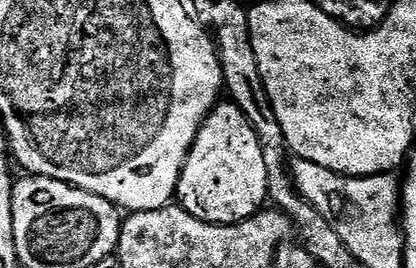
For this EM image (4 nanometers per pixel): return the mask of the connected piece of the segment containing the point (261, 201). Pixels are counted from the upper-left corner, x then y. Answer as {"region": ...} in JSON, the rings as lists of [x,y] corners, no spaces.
{"region":[[[232,101],[218,102],[210,111],[189,150],[185,168],[181,170],[177,186],[176,202],[191,217],[199,217],[204,223],[242,223],[266,206],[269,197],[267,161],[263,157],[263,145],[255,133],[252,121]]]}

